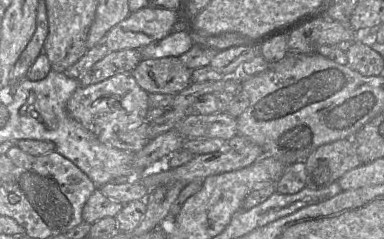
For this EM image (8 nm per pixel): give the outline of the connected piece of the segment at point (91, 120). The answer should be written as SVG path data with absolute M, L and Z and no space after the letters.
M130 71L115 74L99 83L78 86L66 105L68 114L97 136L103 143L117 133L130 131L145 121L149 94L136 82Z

